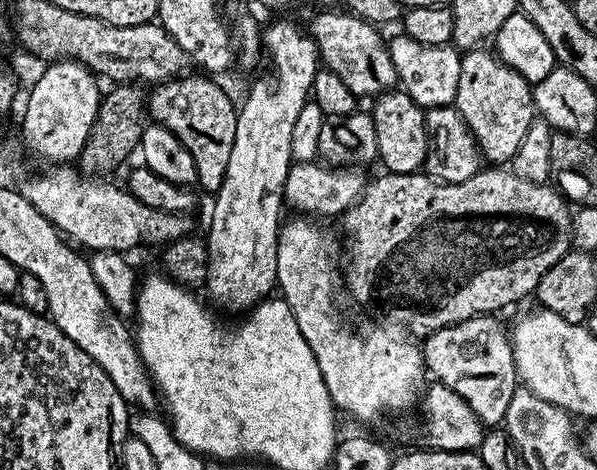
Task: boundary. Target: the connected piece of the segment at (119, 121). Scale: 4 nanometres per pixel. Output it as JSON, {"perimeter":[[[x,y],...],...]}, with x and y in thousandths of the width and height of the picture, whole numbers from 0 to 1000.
{"perimeter":[[[203,174],[174,198],[169,223],[162,236],[159,260],[152,268],[152,285],[139,311],[132,334],[132,357],[144,377],[169,379],[174,366],[189,366],[209,332],[231,321],[236,287],[246,262],[246,204],[235,196],[231,181],[223,174]]]}

